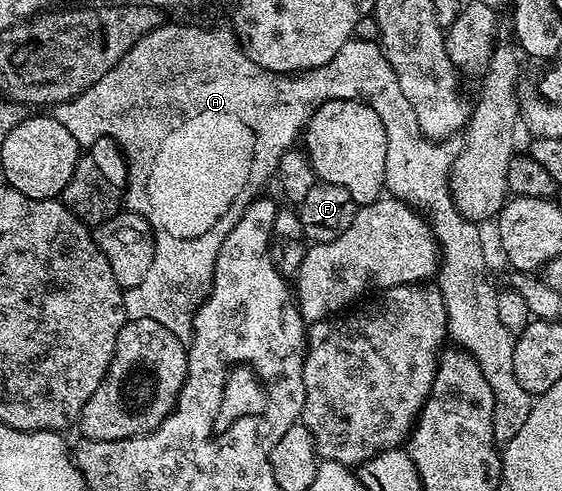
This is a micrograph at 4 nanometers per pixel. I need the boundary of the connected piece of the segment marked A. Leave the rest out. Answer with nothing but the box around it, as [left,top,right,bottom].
[52,22,532,446]

